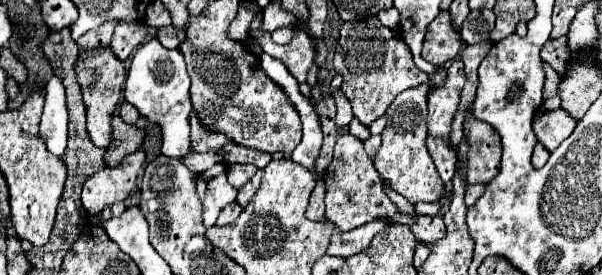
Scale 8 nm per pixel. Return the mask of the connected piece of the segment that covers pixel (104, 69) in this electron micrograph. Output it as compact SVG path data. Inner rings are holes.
M111 47L101 49L79 49L79 57L75 61L75 77L83 93L83 103L87 109L87 133L95 147L107 147L111 137L111 125L109 117L113 115L121 95L123 95L123 83L127 77L125 63L111 53Z

